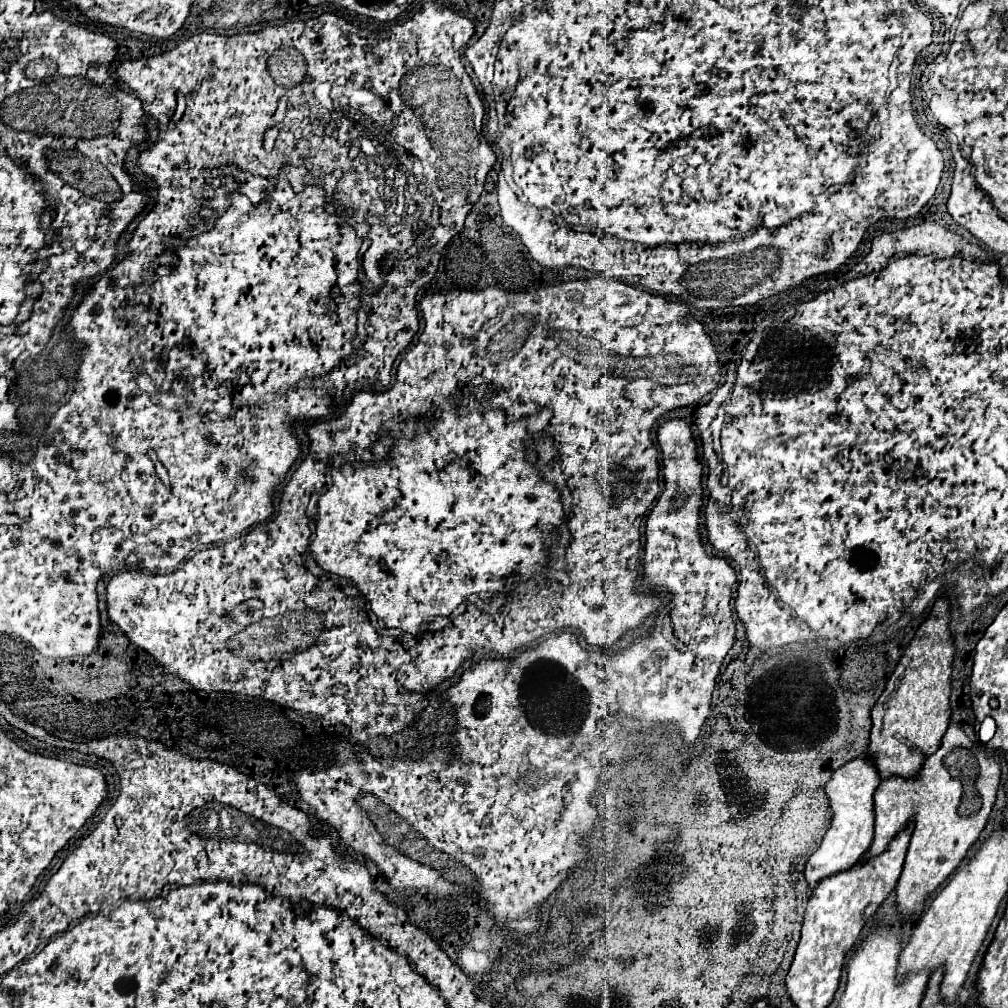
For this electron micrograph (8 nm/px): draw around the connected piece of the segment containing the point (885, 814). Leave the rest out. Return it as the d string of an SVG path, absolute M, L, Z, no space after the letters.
M956 724L948 726L940 750L926 758L922 772L916 778L888 778L880 782L874 792L874 842L862 860L882 854L908 822L914 824L904 868L896 884L896 910L902 916L920 914L928 894L932 894L964 860L966 852L986 826L996 800L998 782L1000 764L996 758L970 742Z

